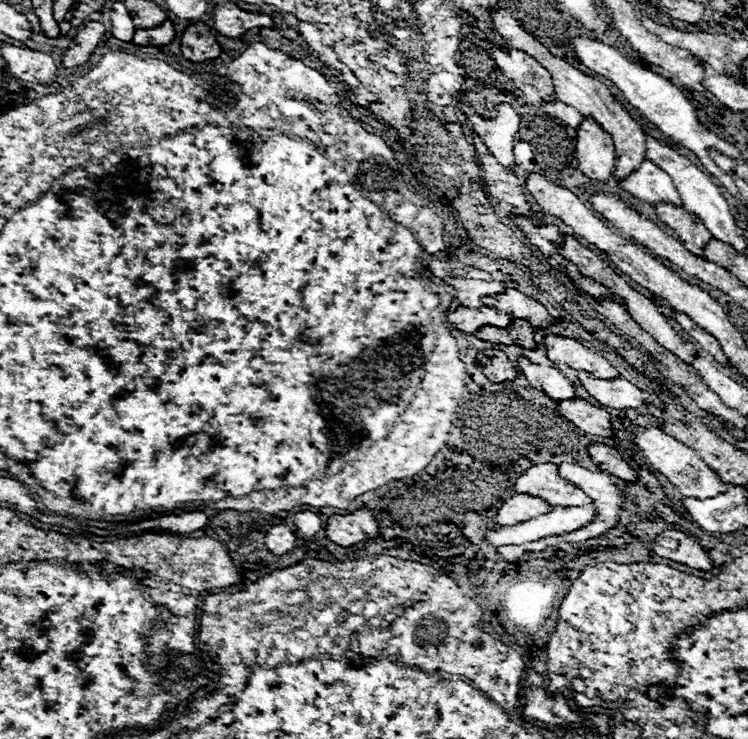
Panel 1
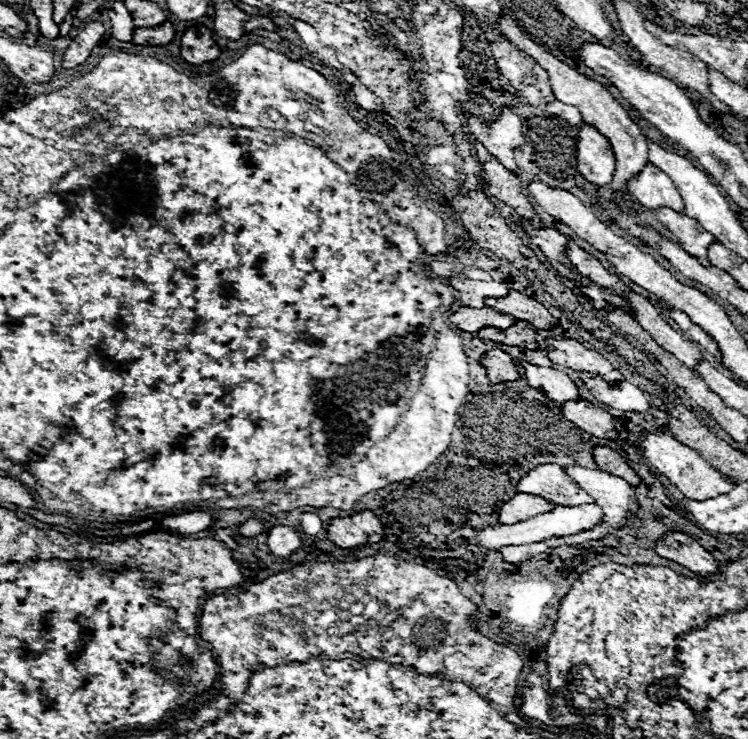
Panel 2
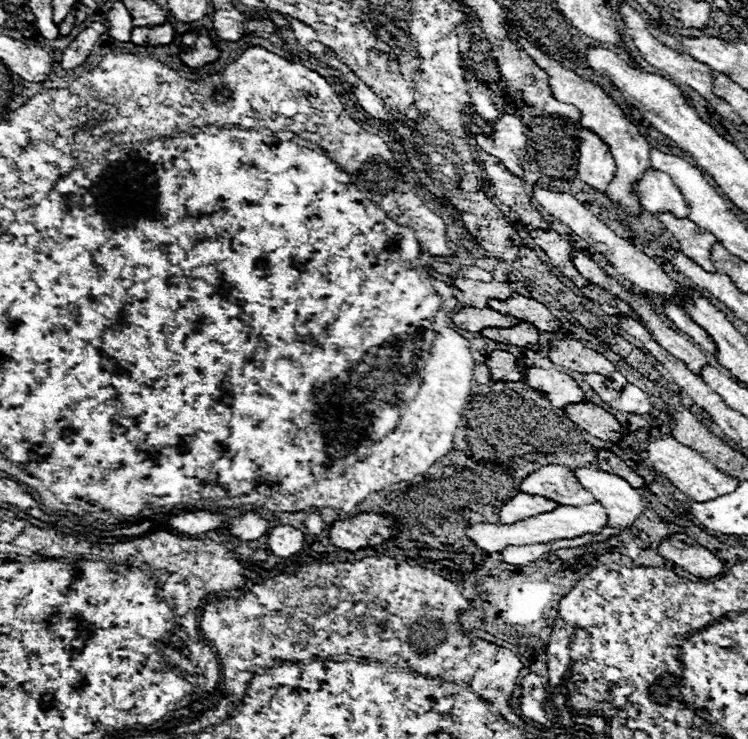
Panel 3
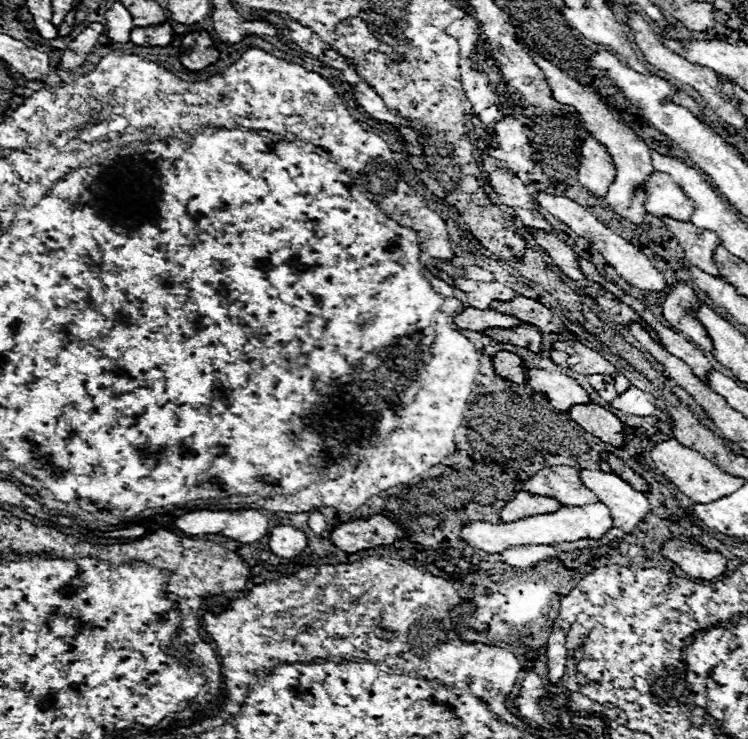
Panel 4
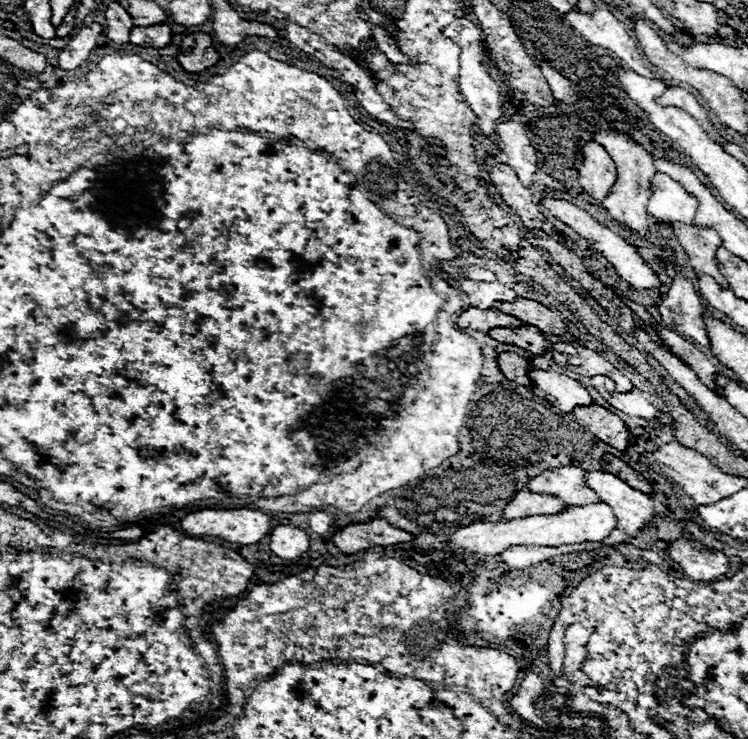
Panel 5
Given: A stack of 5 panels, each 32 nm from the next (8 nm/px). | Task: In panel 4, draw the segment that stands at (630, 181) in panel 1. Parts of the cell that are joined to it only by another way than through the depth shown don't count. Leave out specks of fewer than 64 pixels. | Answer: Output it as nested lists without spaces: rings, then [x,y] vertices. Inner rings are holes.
[[[652,172],[642,186],[646,194],[644,208],[654,216],[670,216],[676,220],[690,220],[694,210],[692,200],[684,196],[680,186],[664,172]]]

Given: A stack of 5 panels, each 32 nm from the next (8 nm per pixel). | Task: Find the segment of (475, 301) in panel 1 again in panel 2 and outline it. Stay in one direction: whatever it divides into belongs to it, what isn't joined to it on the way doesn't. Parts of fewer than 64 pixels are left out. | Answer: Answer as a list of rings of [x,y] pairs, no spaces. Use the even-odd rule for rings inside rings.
[[[448,278],[450,286],[458,292],[458,300],[462,306],[482,308],[484,298],[498,298],[508,294],[508,286],[502,282],[482,282],[470,278]]]

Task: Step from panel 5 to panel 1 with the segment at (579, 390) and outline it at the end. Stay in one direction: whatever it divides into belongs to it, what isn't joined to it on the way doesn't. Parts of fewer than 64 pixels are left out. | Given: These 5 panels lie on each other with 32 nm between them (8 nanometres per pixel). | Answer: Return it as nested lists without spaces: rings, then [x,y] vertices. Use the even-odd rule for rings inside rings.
[[[524,356],[518,358],[518,366],[520,366],[522,374],[526,376],[526,380],[534,388],[546,392],[552,400],[558,402],[558,400],[570,400],[570,398],[574,398],[574,386],[572,386],[572,382],[560,370],[556,370],[552,366],[532,364]]]

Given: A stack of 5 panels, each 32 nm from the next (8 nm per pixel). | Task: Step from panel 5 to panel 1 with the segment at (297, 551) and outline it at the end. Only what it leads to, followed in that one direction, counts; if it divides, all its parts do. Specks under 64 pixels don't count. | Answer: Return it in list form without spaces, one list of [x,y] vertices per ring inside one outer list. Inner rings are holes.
[[[280,524],[280,526],[272,526],[272,528],[266,532],[264,544],[266,544],[266,548],[268,548],[272,554],[282,556],[282,554],[286,554],[288,550],[294,548],[296,536],[294,536],[294,532],[292,532],[288,526],[282,526],[282,524]]]

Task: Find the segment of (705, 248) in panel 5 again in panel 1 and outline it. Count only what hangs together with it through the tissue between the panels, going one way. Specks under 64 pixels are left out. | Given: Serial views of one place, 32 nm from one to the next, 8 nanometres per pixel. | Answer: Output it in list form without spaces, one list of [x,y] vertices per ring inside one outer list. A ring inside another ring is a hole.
[[[658,202],[656,214],[664,224],[668,224],[672,230],[676,230],[676,234],[684,240],[684,244],[690,252],[696,252],[698,256],[702,256],[704,242],[708,242],[712,238],[712,234],[708,232],[708,228],[702,224],[702,220],[698,216],[690,214],[684,206],[676,206],[670,202]]]

